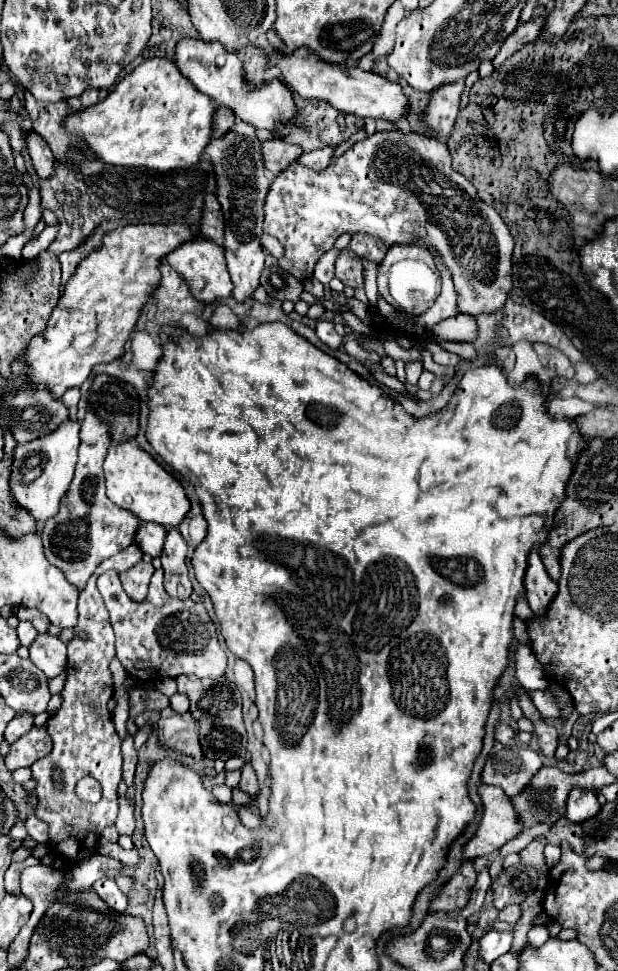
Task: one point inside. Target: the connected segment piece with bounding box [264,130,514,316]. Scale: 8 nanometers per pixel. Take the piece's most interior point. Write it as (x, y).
(365, 189)

